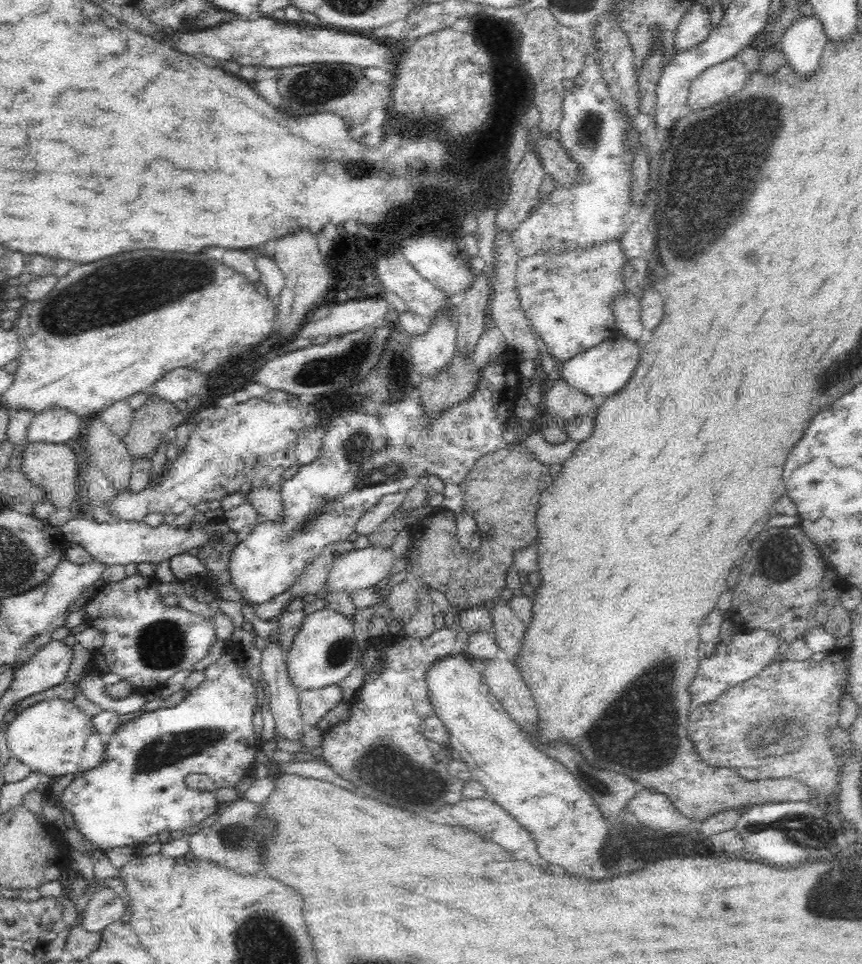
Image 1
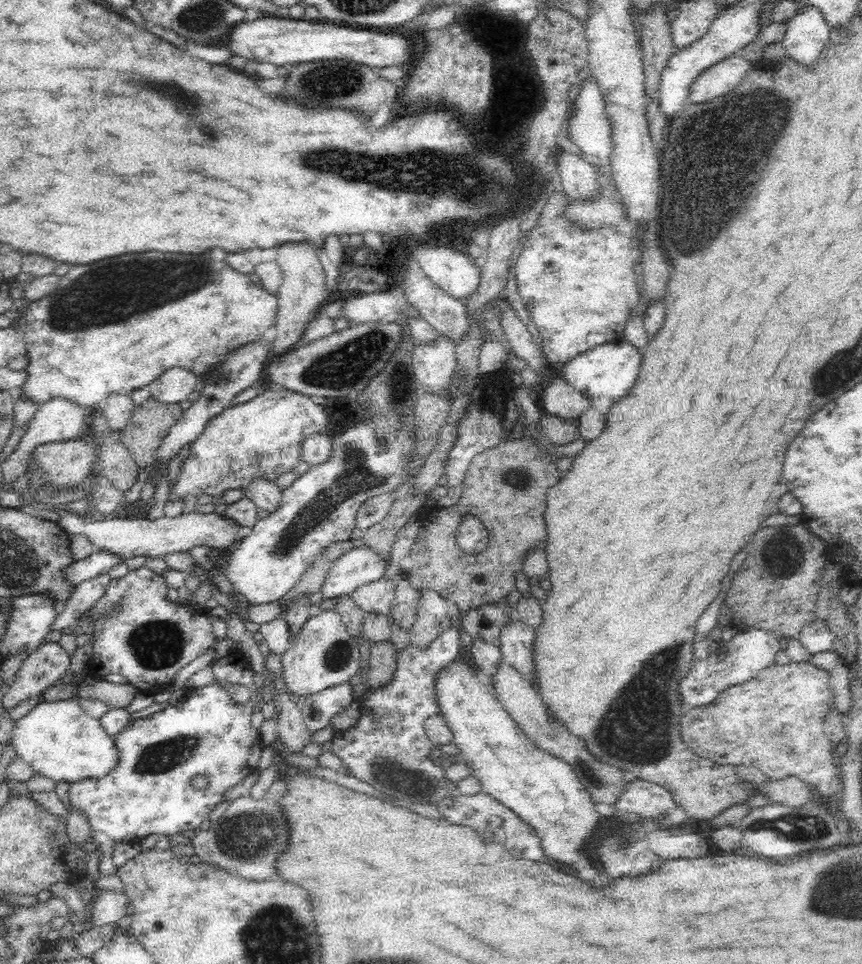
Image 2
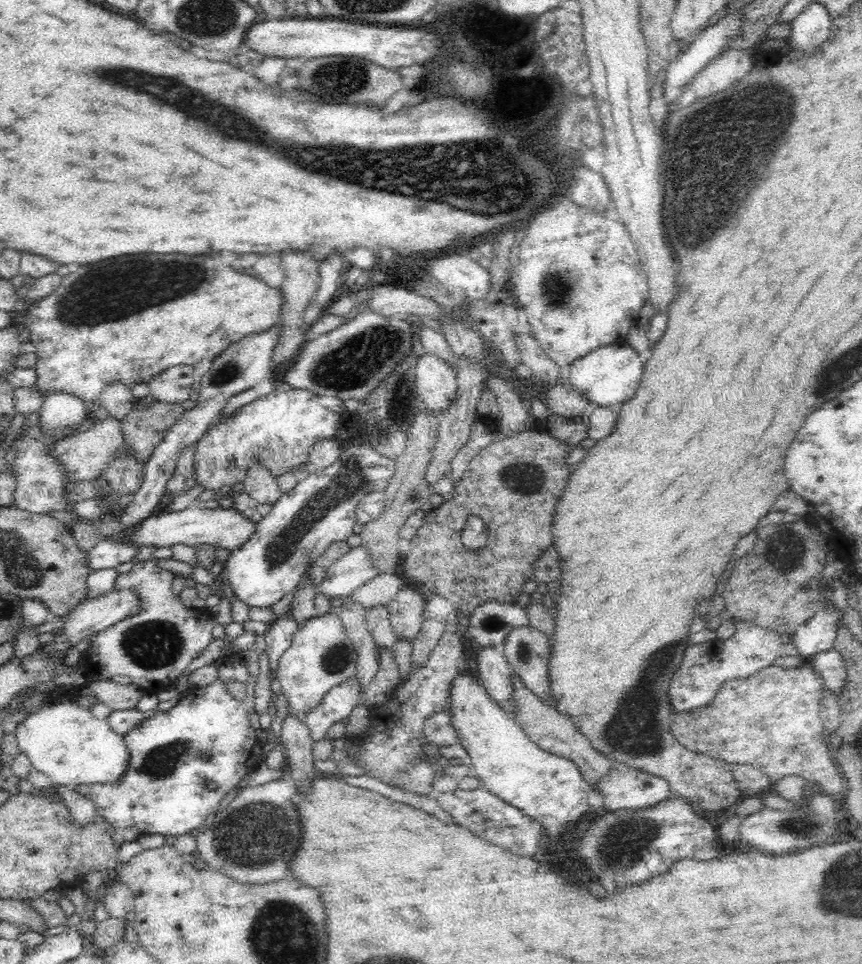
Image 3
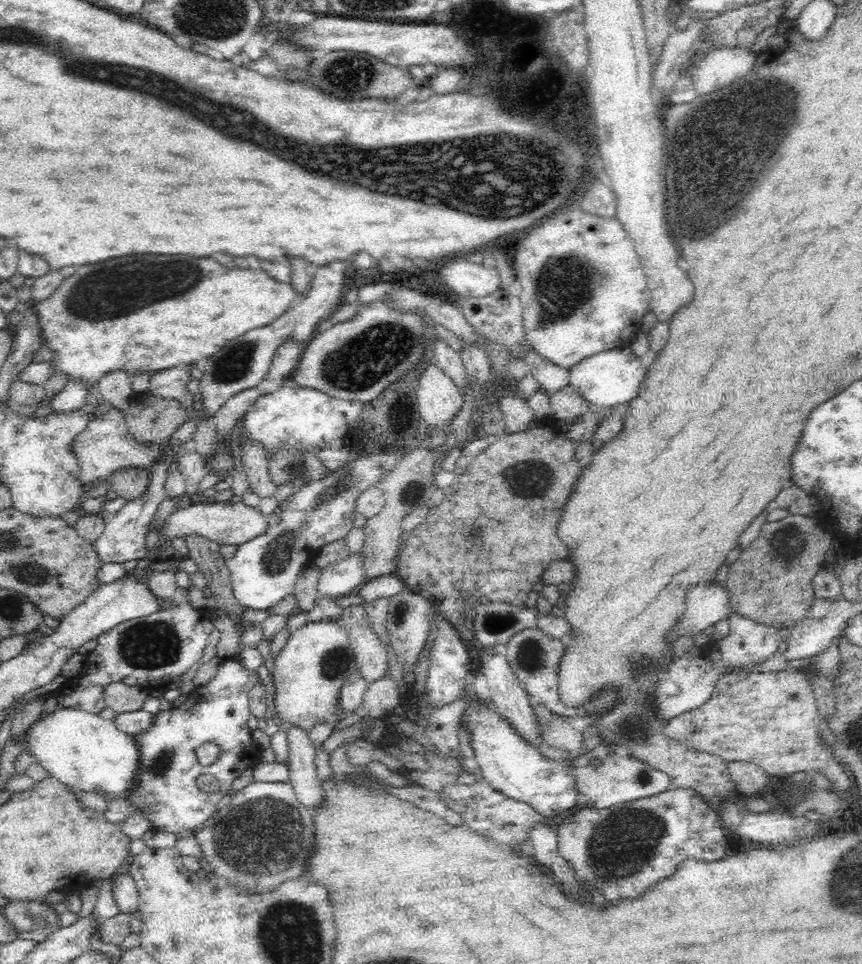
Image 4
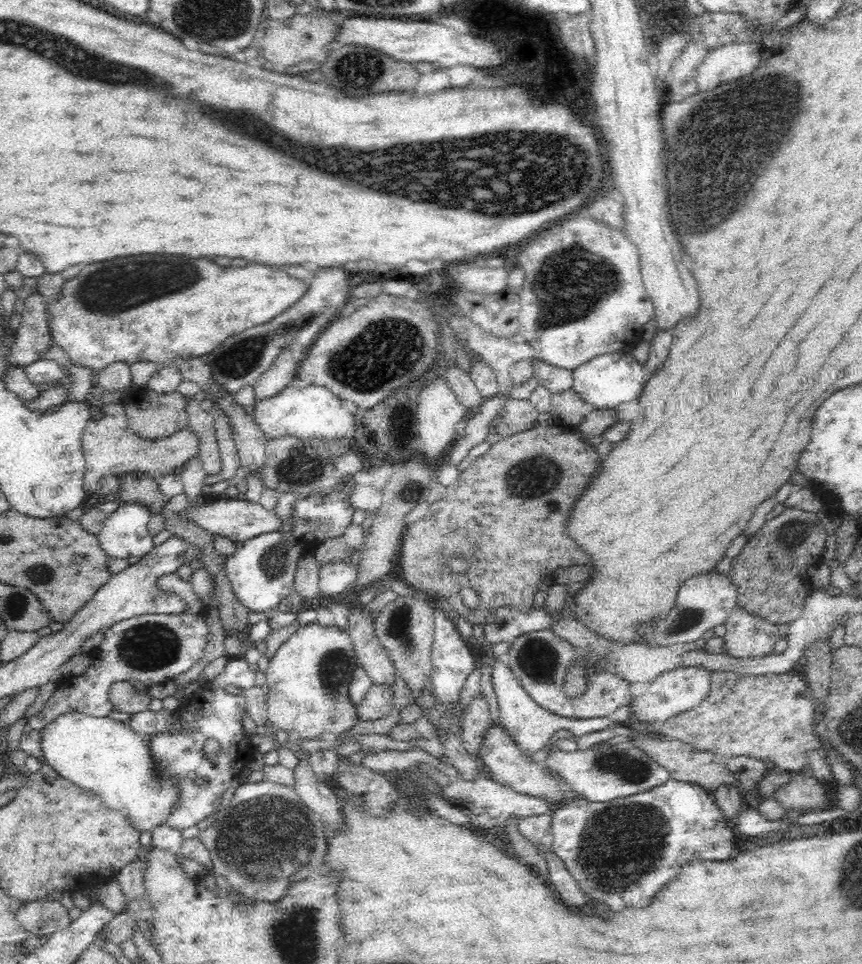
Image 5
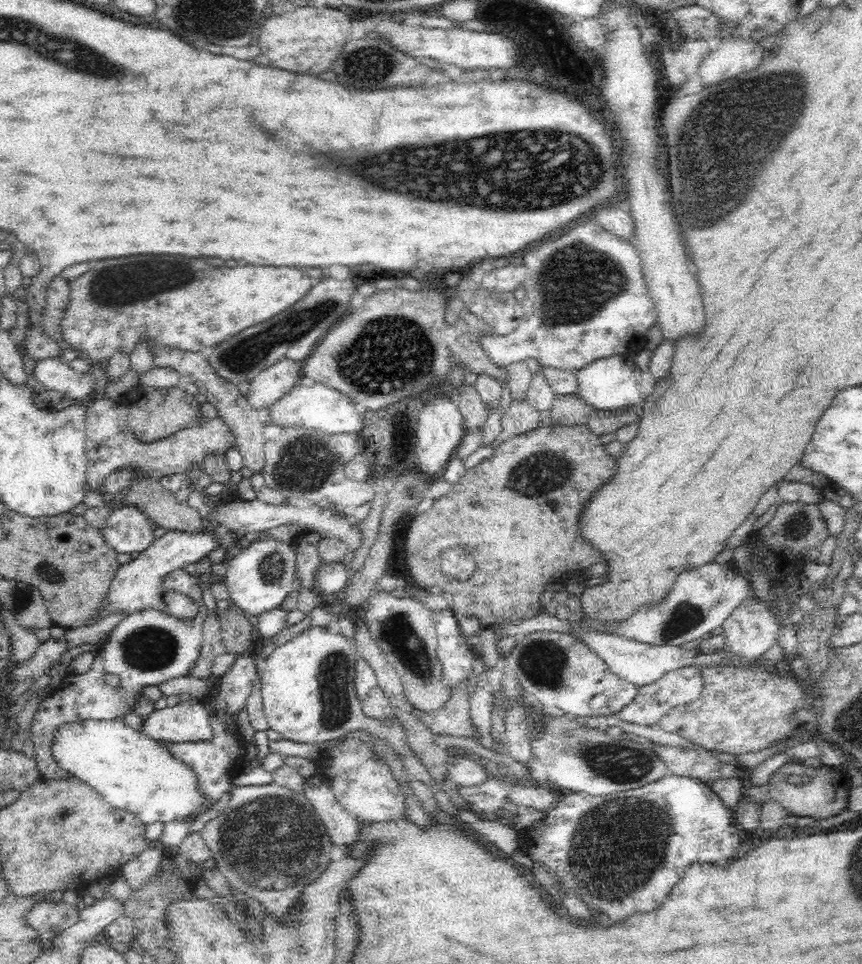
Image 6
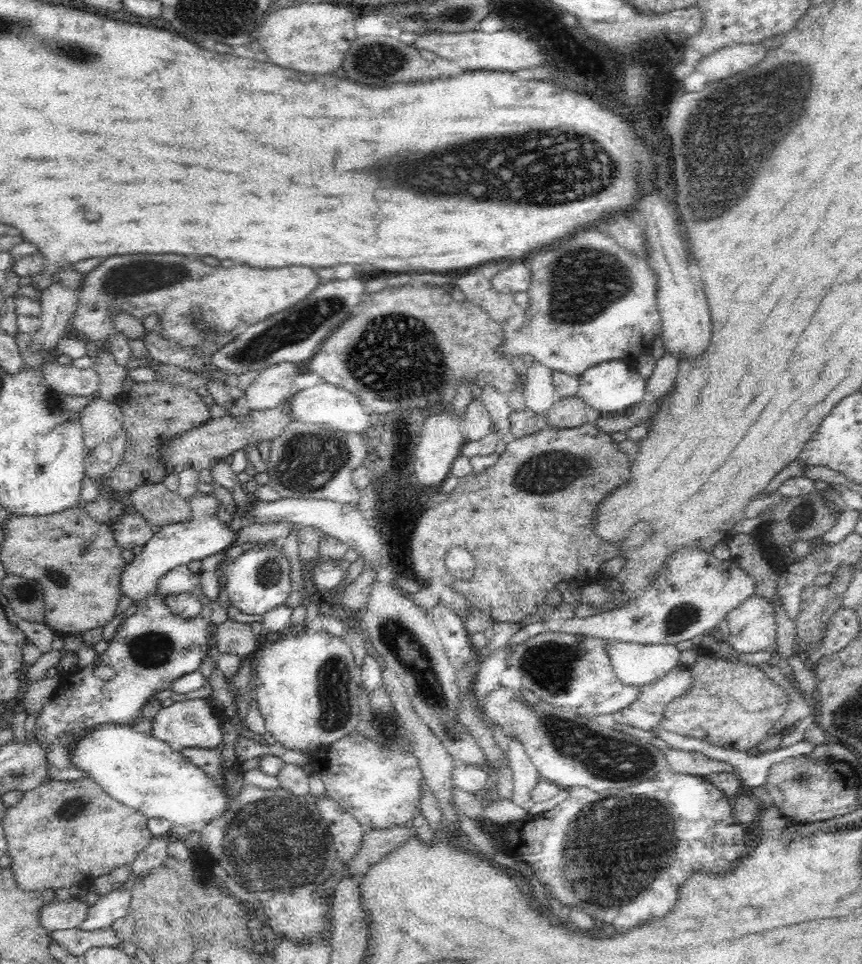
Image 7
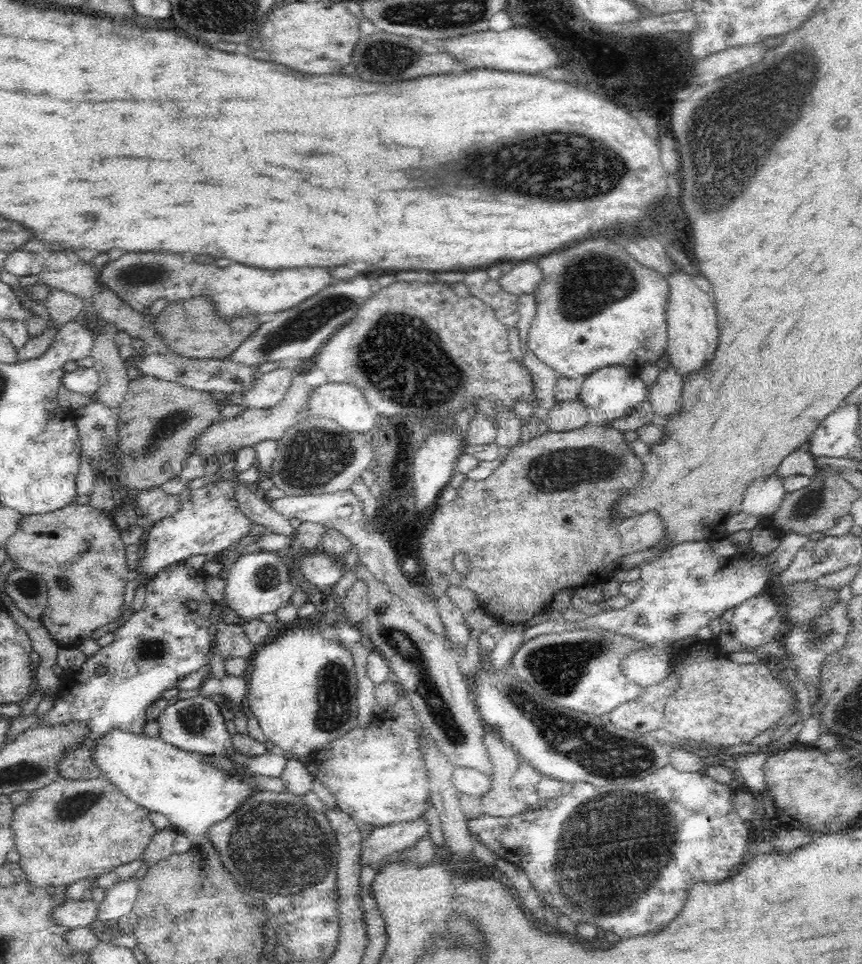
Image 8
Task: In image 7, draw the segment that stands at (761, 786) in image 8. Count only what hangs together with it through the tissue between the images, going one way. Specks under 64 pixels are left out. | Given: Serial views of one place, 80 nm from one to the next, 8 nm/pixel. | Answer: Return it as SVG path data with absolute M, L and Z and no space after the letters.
M657 728L653 730L652 735L666 741L671 747L678 751L694 751L705 754L708 756L708 758L731 764L734 767L734 775L741 780L741 786L743 787L743 790L746 791L756 788L756 786L765 785L766 778L768 778L768 770L770 770L774 764L778 764L778 762L782 762L782 760L786 760L786 758L792 758L794 756L810 756L815 747L812 742L802 740L788 747L780 747L770 752L764 752L764 754L760 754L760 756L749 756L746 751L738 752L737 750L730 750L728 748L722 748L721 746L714 746L713 744L704 742L703 740L698 740L697 738L688 738L687 736L676 734L676 732L664 730L664 728Z

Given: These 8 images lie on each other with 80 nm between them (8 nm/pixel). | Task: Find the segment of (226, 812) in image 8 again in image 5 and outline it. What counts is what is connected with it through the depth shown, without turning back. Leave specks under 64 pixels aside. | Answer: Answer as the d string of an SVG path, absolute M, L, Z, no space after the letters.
M80 712L62 714L42 729L41 749L46 762L58 776L84 790L98 794L111 809L125 813L130 825L140 835L142 832L151 831L155 826L165 824L169 814L177 805L179 784L175 782L175 778L159 774L151 758L149 741L132 730L125 722L114 721L109 717L95 718Z

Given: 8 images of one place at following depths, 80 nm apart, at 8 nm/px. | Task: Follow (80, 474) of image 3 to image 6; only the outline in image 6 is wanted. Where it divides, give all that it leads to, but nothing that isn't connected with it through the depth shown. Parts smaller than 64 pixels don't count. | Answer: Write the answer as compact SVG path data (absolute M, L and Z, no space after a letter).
M112 399L94 400L86 408L85 452L87 459L87 489L98 490L112 472L122 469L144 470L152 479L171 474L184 474L190 469L203 468L206 454L224 454L228 448L236 447L234 435L222 418L217 417L172 434L152 444L143 444L134 437L128 427L127 406Z

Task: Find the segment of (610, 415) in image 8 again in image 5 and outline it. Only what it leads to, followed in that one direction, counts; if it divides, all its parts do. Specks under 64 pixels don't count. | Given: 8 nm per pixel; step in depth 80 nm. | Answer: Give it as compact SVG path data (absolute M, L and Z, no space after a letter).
M622 351L595 356L572 372L573 389L596 409L616 408L620 403L636 401L642 392L644 383L644 366L630 352Z

